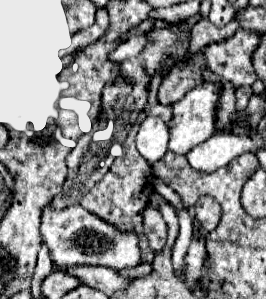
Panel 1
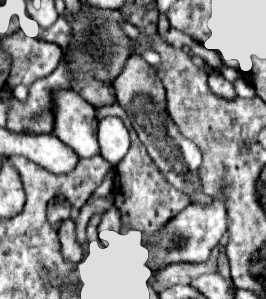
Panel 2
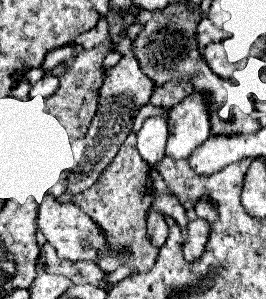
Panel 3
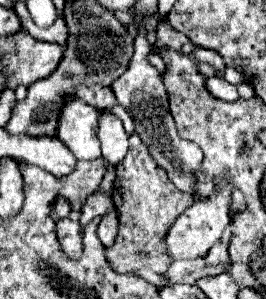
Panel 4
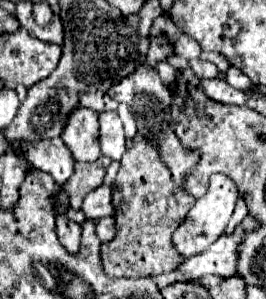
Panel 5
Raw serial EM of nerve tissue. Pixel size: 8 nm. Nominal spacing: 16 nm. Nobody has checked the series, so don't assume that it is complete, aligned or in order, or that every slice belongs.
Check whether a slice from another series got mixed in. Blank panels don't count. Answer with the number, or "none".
none

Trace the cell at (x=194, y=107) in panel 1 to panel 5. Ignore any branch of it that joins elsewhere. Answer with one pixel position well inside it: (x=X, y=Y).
(x=80, y=134)

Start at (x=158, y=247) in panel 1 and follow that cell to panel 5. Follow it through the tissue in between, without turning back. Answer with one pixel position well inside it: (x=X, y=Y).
(x=106, y=227)

